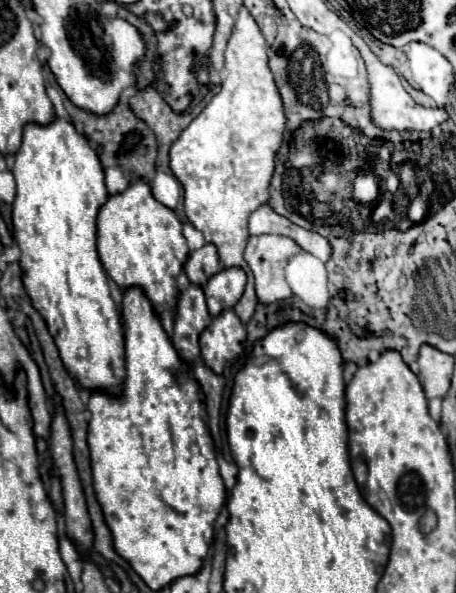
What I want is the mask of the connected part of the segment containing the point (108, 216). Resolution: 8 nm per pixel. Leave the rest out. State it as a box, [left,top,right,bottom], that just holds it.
[96,177,190,313]

